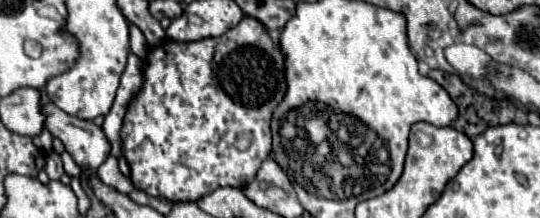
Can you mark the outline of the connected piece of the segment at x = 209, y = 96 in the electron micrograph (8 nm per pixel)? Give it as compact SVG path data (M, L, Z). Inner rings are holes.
M243 16L243 20L239 24L229 28L219 38L205 38L205 40L197 40L197 42L171 42L169 38L165 38L159 48L151 48L149 50L149 54L145 58L143 76L145 76L143 88L133 98L133 102L131 102L129 110L127 110L125 122L123 122L123 130L121 130L123 154L125 154L125 158L129 162L129 168L131 168L131 182L133 182L133 186L137 190L143 190L145 194L155 196L155 198L167 198L169 202L197 202L199 198L203 198L203 194L211 194L211 190L217 190L219 186L243 188L243 186L247 186L247 182L251 182L255 178L259 166L271 154L271 118L273 118L273 112L275 112L275 108L279 106L279 102L287 94L285 54L281 52L279 42L269 36L267 28L257 18ZM239 136L249 140L247 148L243 148L243 150L235 146Z

